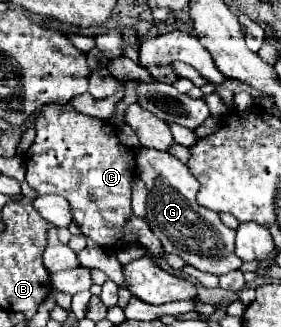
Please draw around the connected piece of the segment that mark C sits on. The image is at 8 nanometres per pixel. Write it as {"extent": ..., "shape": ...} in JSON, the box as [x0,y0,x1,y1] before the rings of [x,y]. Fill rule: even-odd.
{"extent":[24,105,162,257],"shape":[[[70,105],[42,107],[36,123],[36,141],[24,155],[26,181],[40,195],[62,195],[72,209],[74,223],[82,235],[108,251],[118,251],[124,245],[140,243],[150,257],[162,257],[162,245],[150,231],[146,219],[132,213],[130,189],[136,171],[134,149],[118,139],[118,127],[110,121],[94,119],[78,113]]]}

